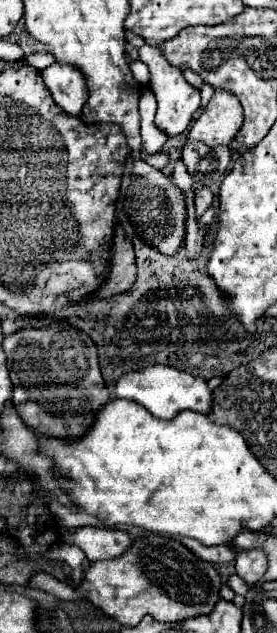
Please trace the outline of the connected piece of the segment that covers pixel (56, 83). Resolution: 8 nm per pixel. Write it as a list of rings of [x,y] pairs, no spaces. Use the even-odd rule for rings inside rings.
[[[52,64],[42,72],[44,84],[48,86],[54,102],[70,116],[78,116],[88,100],[84,76],[68,64]]]

